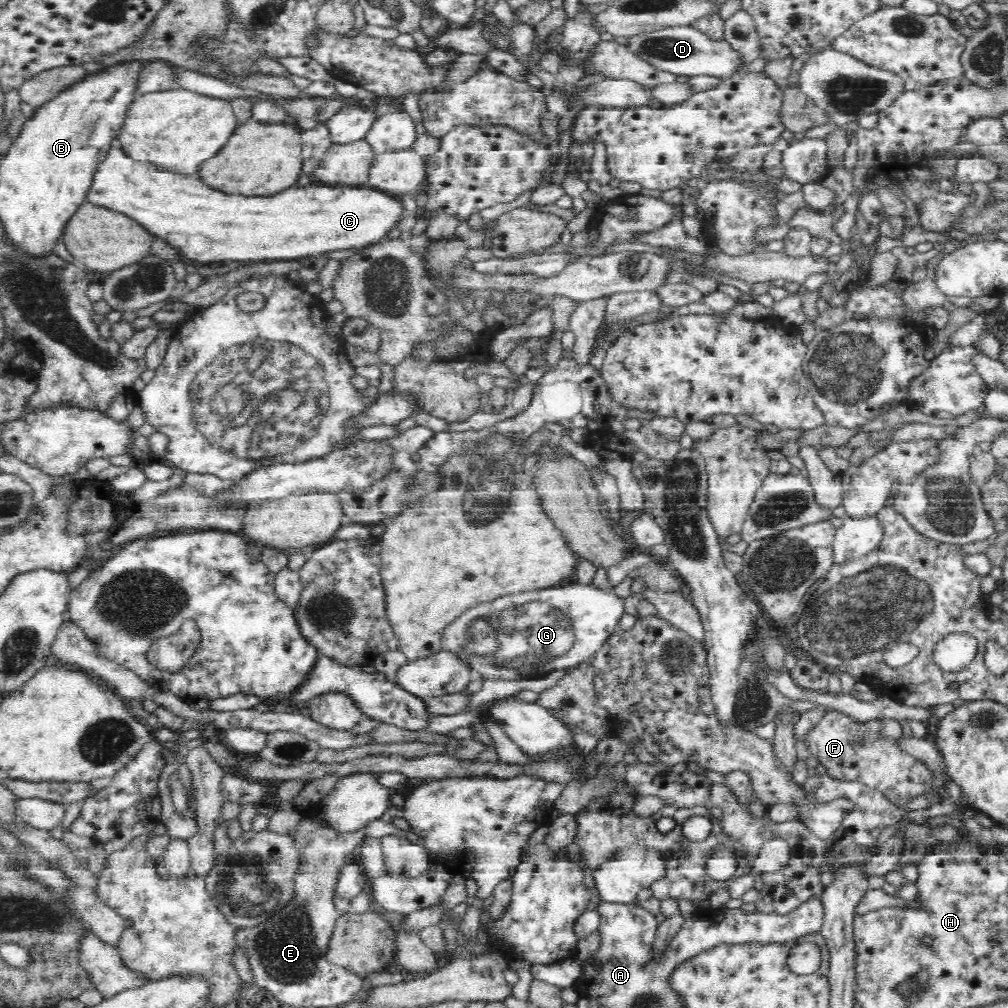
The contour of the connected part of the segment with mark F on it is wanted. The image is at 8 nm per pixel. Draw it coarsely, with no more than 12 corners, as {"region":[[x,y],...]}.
{"region":[[828,711],[800,738],[832,780],[900,807],[928,769],[876,719]]}

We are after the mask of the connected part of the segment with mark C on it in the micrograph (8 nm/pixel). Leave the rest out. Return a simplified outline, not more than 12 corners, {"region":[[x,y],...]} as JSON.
{"region":[[111,147],[85,202],[194,266],[386,238],[402,201],[296,186],[228,196]]}

